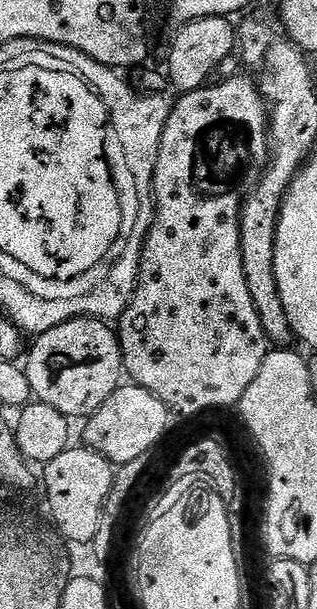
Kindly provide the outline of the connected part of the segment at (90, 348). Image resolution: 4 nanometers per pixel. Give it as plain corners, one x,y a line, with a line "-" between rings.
90,317
70,319
34,336
32,343
35,344
30,344
25,355
31,394
38,402
53,405
57,413
69,420
90,419
124,382
119,336
110,322

